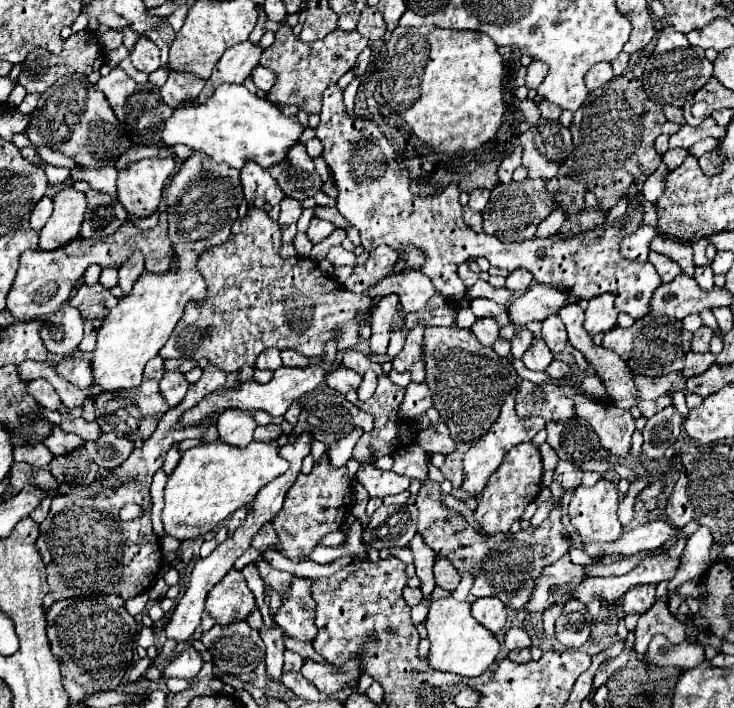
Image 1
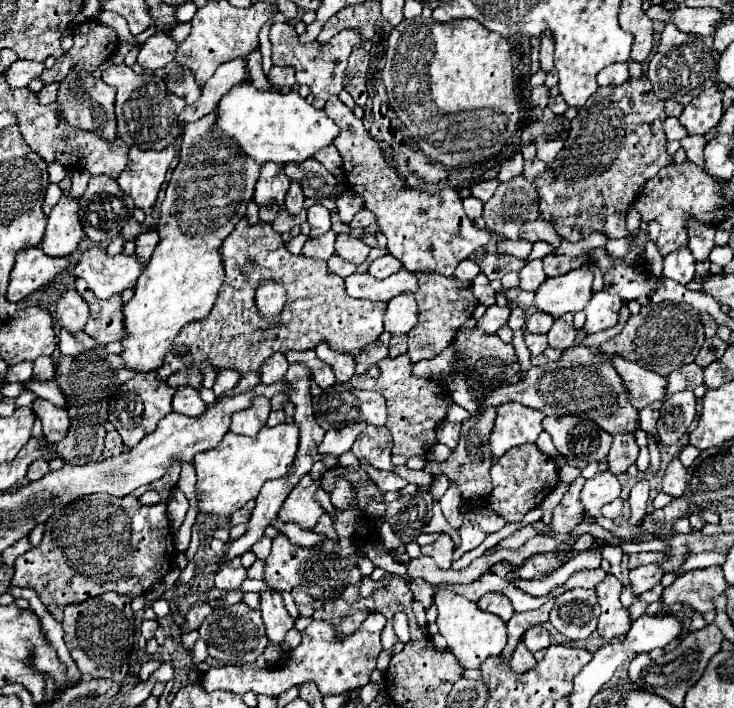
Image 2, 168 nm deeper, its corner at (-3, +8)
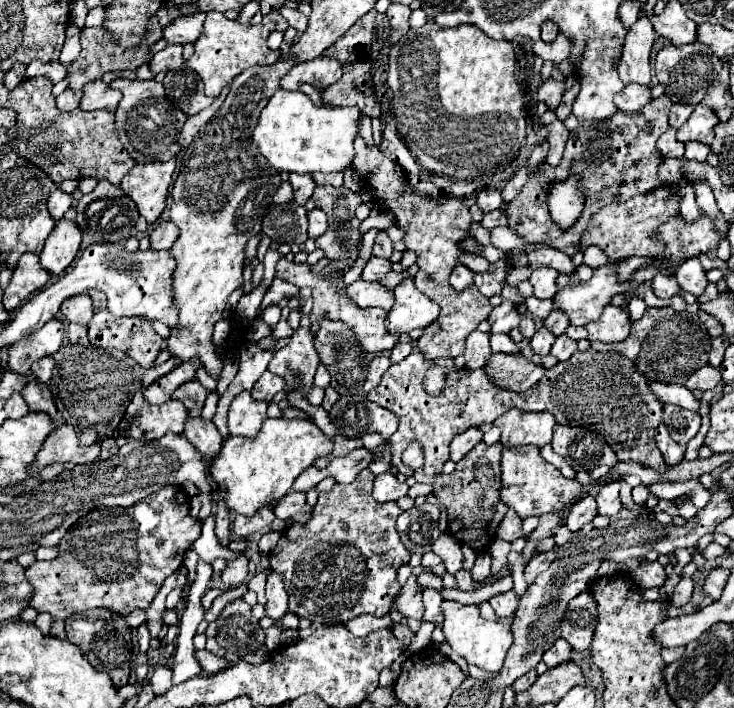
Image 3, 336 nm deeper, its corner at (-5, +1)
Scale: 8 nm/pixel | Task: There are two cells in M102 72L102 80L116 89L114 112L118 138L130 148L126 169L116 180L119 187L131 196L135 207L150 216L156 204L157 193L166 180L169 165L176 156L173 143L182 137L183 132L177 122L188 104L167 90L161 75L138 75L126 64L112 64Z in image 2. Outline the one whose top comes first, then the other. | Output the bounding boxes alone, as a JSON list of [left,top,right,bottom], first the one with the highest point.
[[102,64,187,151],[116,145,176,216]]

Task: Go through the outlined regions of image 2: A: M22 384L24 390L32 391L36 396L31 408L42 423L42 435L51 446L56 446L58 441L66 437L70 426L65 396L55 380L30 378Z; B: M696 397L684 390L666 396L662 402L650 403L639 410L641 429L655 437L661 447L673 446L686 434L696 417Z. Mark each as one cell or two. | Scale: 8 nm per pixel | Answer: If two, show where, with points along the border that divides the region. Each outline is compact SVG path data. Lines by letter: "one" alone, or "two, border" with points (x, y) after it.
A: two, border (36, 397), (50, 400), (65, 409)
B: two, border (662, 402), (655, 426), (658, 439)

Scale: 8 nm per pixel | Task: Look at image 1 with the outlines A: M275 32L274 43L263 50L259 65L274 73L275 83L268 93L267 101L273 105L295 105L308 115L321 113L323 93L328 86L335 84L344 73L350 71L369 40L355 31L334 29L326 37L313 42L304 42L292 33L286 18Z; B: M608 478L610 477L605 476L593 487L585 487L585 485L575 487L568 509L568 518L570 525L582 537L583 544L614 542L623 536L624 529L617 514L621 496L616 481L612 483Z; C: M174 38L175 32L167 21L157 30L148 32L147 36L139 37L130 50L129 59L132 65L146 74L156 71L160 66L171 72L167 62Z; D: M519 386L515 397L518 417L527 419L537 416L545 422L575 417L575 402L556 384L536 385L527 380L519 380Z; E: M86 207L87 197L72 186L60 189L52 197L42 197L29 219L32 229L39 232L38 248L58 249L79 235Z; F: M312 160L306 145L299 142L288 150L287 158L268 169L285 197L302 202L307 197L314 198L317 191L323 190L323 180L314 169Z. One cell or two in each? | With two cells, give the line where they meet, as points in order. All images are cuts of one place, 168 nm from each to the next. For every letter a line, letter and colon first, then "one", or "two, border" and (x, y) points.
A: one
B: one
C: two, border (147, 35), (159, 48), (161, 65)
D: one
E: two, border (51, 197), (51, 214), (38, 231)
F: one

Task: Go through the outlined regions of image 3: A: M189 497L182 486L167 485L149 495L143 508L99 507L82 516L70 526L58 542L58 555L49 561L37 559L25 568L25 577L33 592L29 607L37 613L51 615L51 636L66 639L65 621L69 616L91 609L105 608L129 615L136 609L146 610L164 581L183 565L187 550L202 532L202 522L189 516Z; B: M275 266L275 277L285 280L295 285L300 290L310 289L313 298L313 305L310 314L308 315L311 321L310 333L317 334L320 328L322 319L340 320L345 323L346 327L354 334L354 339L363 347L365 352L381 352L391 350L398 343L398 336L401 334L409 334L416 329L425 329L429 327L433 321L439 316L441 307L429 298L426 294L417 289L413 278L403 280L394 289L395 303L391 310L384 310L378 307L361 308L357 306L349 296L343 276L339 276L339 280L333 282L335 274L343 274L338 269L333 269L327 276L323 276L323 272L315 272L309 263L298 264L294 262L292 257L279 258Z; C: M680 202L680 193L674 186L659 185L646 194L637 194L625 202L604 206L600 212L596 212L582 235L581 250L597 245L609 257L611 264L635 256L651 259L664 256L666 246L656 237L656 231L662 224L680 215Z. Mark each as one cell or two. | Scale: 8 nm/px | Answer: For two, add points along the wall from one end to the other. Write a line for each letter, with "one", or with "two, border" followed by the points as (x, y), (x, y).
A: one
B: two, border (388, 311), (384, 318), (384, 325), (390, 333), (397, 337)
C: one

